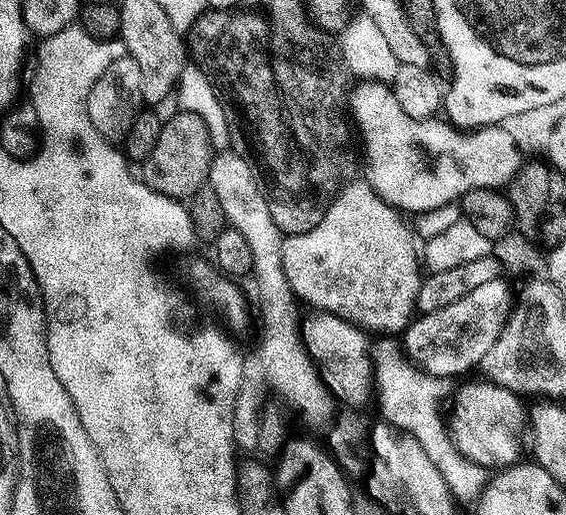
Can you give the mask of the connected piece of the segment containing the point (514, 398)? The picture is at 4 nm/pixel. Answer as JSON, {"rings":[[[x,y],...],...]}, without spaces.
{"rings":[[[488,380],[480,381],[463,385],[457,394],[452,439],[458,453],[470,463],[487,470],[505,469],[522,457],[523,432],[528,431],[529,414],[520,395],[503,390]]]}

